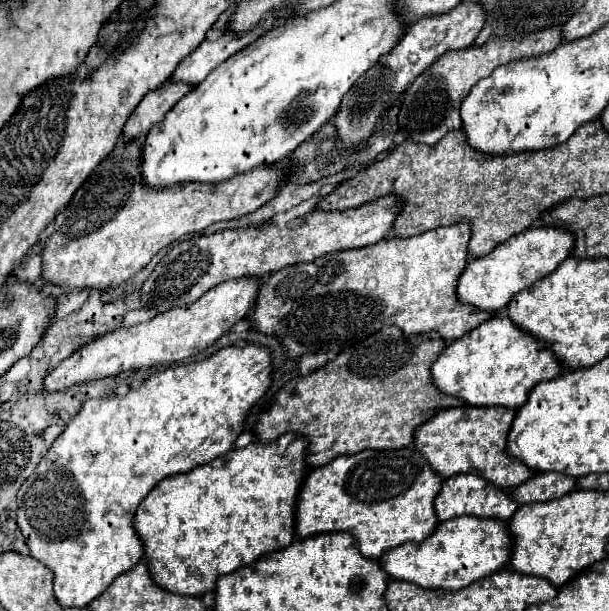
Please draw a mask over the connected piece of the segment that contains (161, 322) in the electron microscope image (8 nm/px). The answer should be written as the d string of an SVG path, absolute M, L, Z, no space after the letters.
M233 278L219 286L213 286L191 306L167 310L163 314L157 314L149 322L141 322L131 328L119 328L115 332L109 332L93 340L91 344L83 346L67 360L63 360L57 368L53 368L45 378L45 390L59 392L67 386L81 384L87 380L117 376L121 372L127 372L129 368L149 368L157 364L181 362L209 348L217 338L229 332L233 324L243 320L255 306L259 286L261 286L261 278Z

